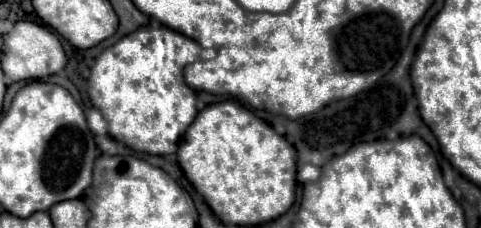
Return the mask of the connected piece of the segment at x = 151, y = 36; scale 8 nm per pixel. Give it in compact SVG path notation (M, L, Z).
M141 27L105 49L89 75L89 99L105 117L109 135L133 151L171 155L197 115L195 91L183 81L185 65L201 53L197 43L169 27Z

